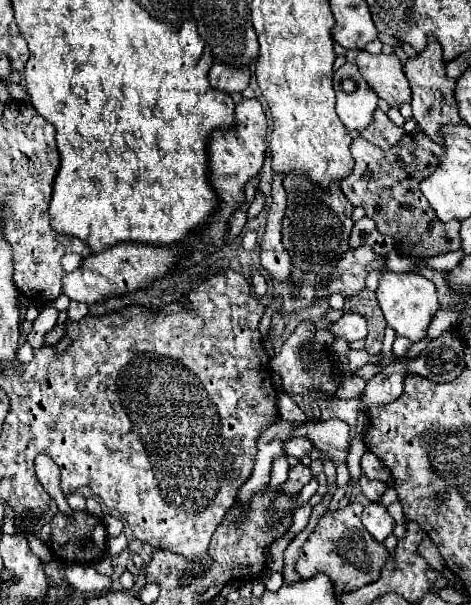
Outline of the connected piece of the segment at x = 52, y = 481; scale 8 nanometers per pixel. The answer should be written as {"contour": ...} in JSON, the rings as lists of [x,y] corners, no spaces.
{"contour":[[[42,453],[34,459],[34,467],[36,467],[36,475],[38,481],[42,483],[42,487],[48,491],[48,495],[58,503],[58,509],[62,513],[70,513],[70,505],[66,503],[66,497],[60,489],[60,469],[58,465],[52,461],[50,455]]]}

